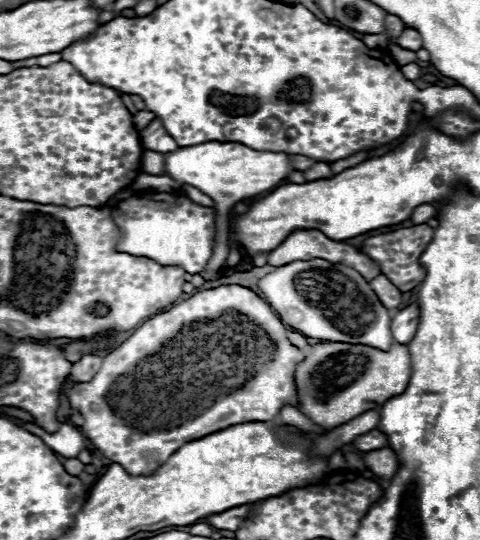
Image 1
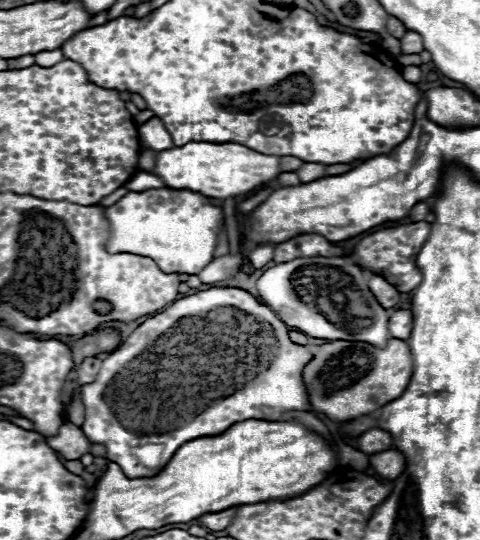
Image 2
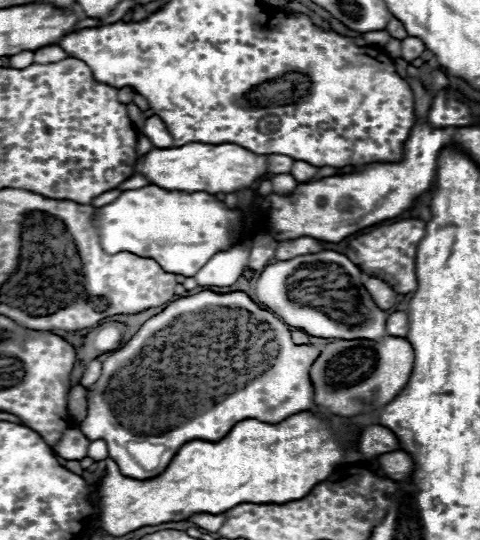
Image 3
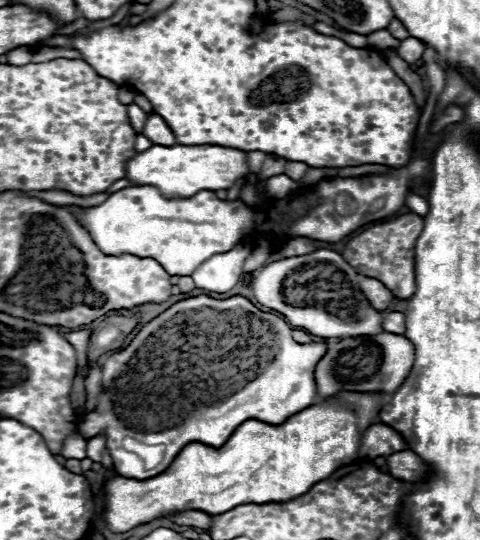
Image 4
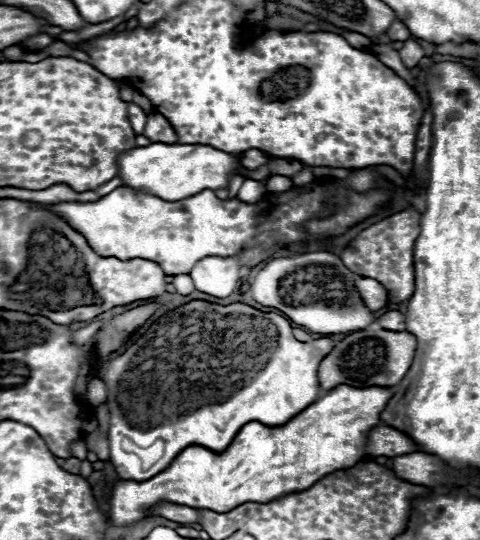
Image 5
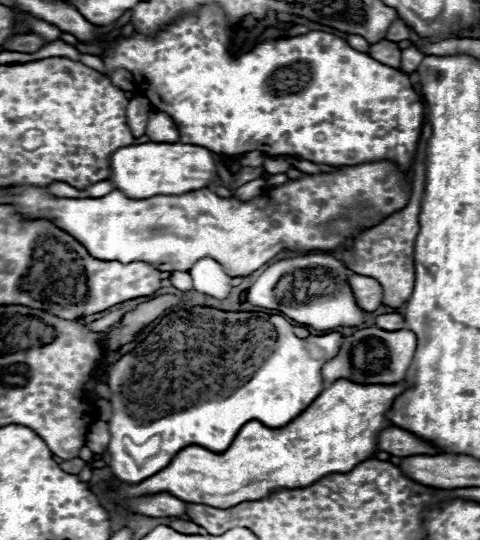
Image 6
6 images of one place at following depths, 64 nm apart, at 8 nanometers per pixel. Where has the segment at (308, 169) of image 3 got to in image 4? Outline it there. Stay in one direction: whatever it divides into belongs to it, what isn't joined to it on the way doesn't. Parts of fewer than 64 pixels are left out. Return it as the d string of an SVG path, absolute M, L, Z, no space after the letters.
M288 160L286 166L284 166L284 174L290 176L292 180L300 180L306 170L308 170L308 166L304 162L292 162L292 160Z

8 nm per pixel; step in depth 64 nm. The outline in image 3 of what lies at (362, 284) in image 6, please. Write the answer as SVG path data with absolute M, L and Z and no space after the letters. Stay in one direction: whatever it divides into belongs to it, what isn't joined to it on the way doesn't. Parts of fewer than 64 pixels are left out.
M368 278L364 282L368 294L372 296L372 300L376 302L378 308L382 310L390 310L394 304L396 304L396 292L382 280L374 280L374 278Z

